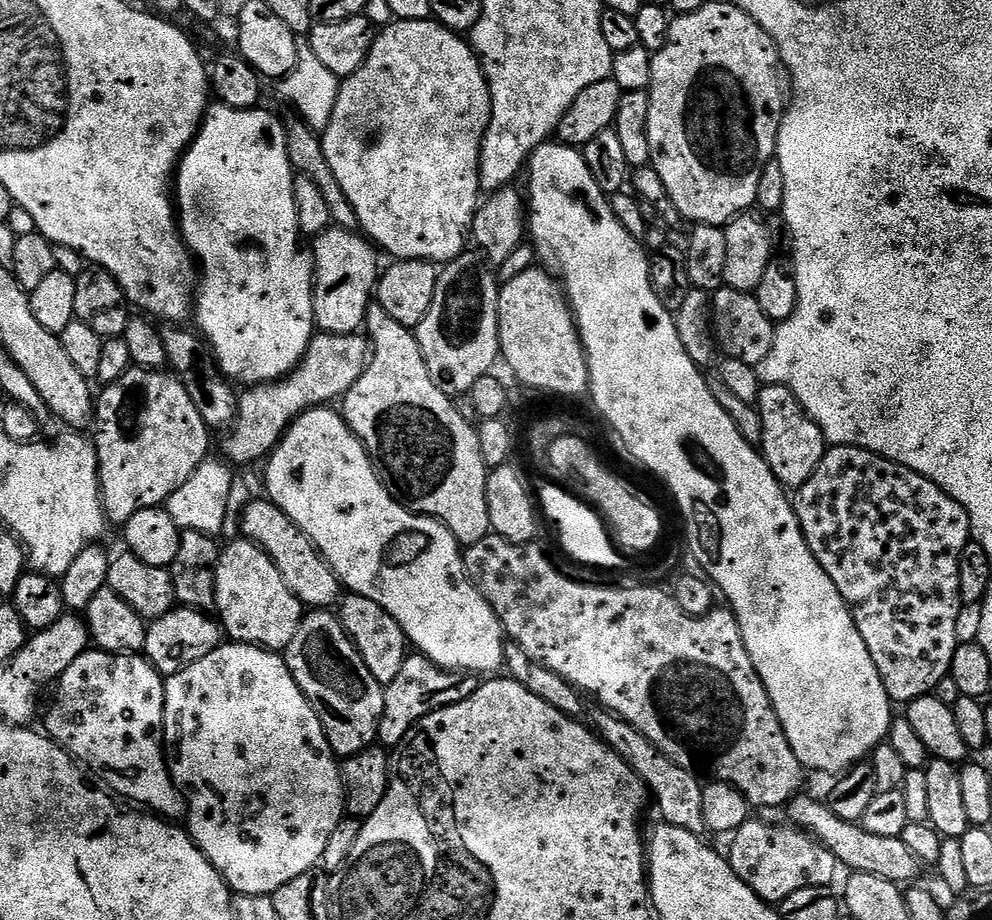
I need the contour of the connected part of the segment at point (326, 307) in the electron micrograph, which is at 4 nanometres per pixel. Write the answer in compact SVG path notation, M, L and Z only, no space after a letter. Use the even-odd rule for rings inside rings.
M329 226L325 232L315 237L310 255L314 261L314 318L316 328L321 332L330 332L334 336L351 336L365 327L368 318L368 306L373 303L374 289L378 279L376 268L377 249L359 231Z

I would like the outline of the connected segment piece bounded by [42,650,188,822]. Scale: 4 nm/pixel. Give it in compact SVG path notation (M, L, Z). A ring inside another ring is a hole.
M99 650L83 652L60 675L55 685L56 697L48 708L48 717L42 728L89 773L108 772L103 783L117 797L125 796L136 803L133 805L169 822L180 822L185 819L188 802L173 782L168 758L164 754L164 682L165 677L143 655Z

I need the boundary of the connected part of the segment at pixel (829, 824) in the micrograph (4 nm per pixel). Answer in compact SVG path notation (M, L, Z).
M797 794L788 801L787 819L795 827L822 841L823 845L836 856L837 861L843 867L844 865L848 867L849 871L877 874L888 881L908 884L912 882L910 880L915 878L919 870L922 870L920 861L914 858L899 837L887 838L870 834L857 823L838 818L823 801L818 802L814 797L804 795Z

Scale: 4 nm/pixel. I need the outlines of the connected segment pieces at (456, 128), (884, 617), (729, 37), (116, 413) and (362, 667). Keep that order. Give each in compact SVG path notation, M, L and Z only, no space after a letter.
M431 18L396 20L381 27L372 42L372 49L366 62L362 62L362 66L354 70L354 74L343 77L340 93L334 102L334 114L330 114L330 122L322 133L326 162L330 162L330 170L334 178L338 178L338 186L342 186L342 194L346 194L350 206L354 208L363 235L373 245L381 249L384 247L396 260L426 260L437 266L443 266L454 257L465 255L464 243L469 243L472 219L476 217L477 207L482 200L480 151L491 117L492 99L488 89L488 79L484 76L484 69L480 67L479 56L473 52L471 43L463 35L452 32L449 28L443 28Z
M837 444L825 451L822 462L818 462L818 470L810 474L810 478L801 488L795 489L794 507L808 548L822 566L822 570L830 574L830 582L838 586L838 594L842 594L842 598L852 610L852 617L858 626L858 634L862 634L862 642L866 642L866 650L870 650L870 658L882 678L882 686L889 700L893 705L907 706L918 698L935 693L938 682L942 682L942 678L946 678L952 671L952 659L958 643L956 626L962 607L958 590L958 562L962 558L962 550L970 543L972 530L963 506L944 493L933 480L927 480L922 474L906 466L895 464L893 460L882 458L878 454L866 451L865 448L851 448L845 444Z
M706 2L701 8L694 10L694 14L676 16L672 20L666 46L662 46L662 50L655 52L652 58L652 83L646 89L650 98L648 141L652 151L650 167L658 174L662 186L668 192L668 197L672 199L674 206L680 211L680 215L685 221L692 220L693 225L724 226L735 216L747 213L755 205L758 184L756 155L759 152L775 153L780 122L784 119L786 111L786 84L785 81L784 84L780 81L780 72L782 73L780 51L777 50L770 34L766 34L766 30L762 30L762 26L758 26L758 22L754 22L754 18L750 18L742 9L730 2L724 2L724 4Z
M133 366L118 378L118 382L103 385L94 400L94 428L95 424L100 499L109 525L123 526L138 514L138 510L161 507L209 455L210 429L202 422L202 414L198 414L194 402L190 402L190 394L186 394L180 379L168 370Z
M309 611L282 655L294 682L298 682L302 694L318 714L337 757L353 756L377 743L385 685L378 683L374 674L366 670L366 662L362 662L351 638L331 611Z

